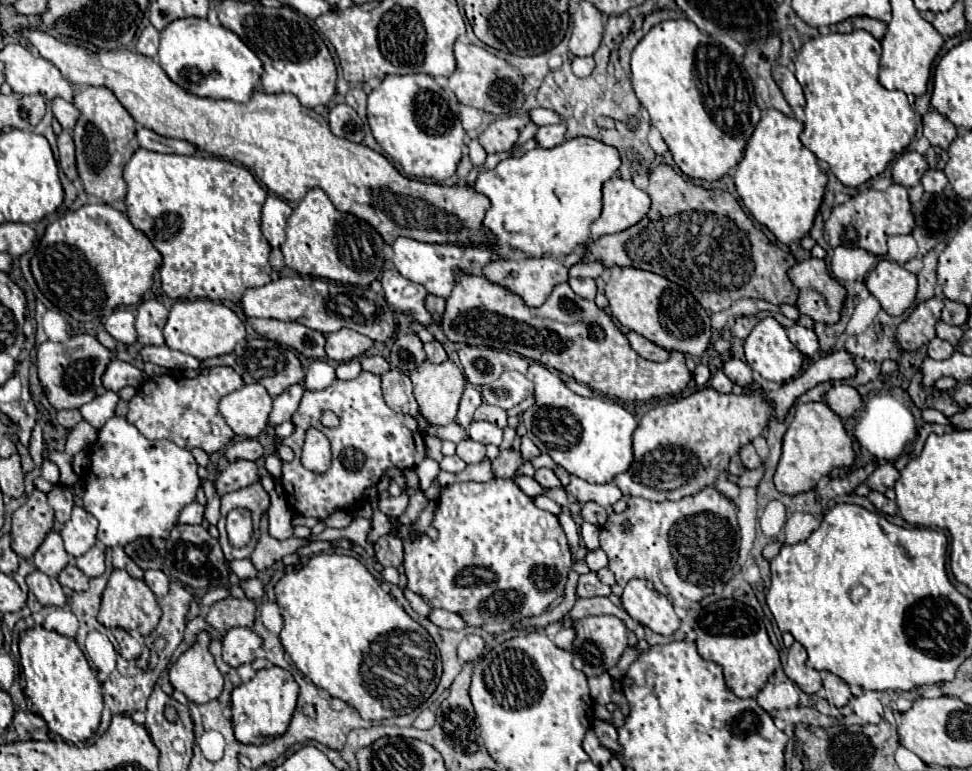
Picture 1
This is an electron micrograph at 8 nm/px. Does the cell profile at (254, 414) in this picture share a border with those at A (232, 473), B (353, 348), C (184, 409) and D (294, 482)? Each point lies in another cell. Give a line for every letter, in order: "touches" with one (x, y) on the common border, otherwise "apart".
A: apart
B: apart
C: touches (220, 412)
D: apart

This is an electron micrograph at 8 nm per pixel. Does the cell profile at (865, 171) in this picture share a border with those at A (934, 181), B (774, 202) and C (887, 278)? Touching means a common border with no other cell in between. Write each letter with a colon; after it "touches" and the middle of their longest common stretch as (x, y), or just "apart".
A: apart
B: touches (807, 147)
C: apart

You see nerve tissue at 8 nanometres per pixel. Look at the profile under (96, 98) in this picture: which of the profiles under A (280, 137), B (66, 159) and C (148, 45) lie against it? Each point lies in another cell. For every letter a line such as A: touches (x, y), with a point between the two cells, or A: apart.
A: touches (114, 95)
B: touches (75, 156)
C: apart

